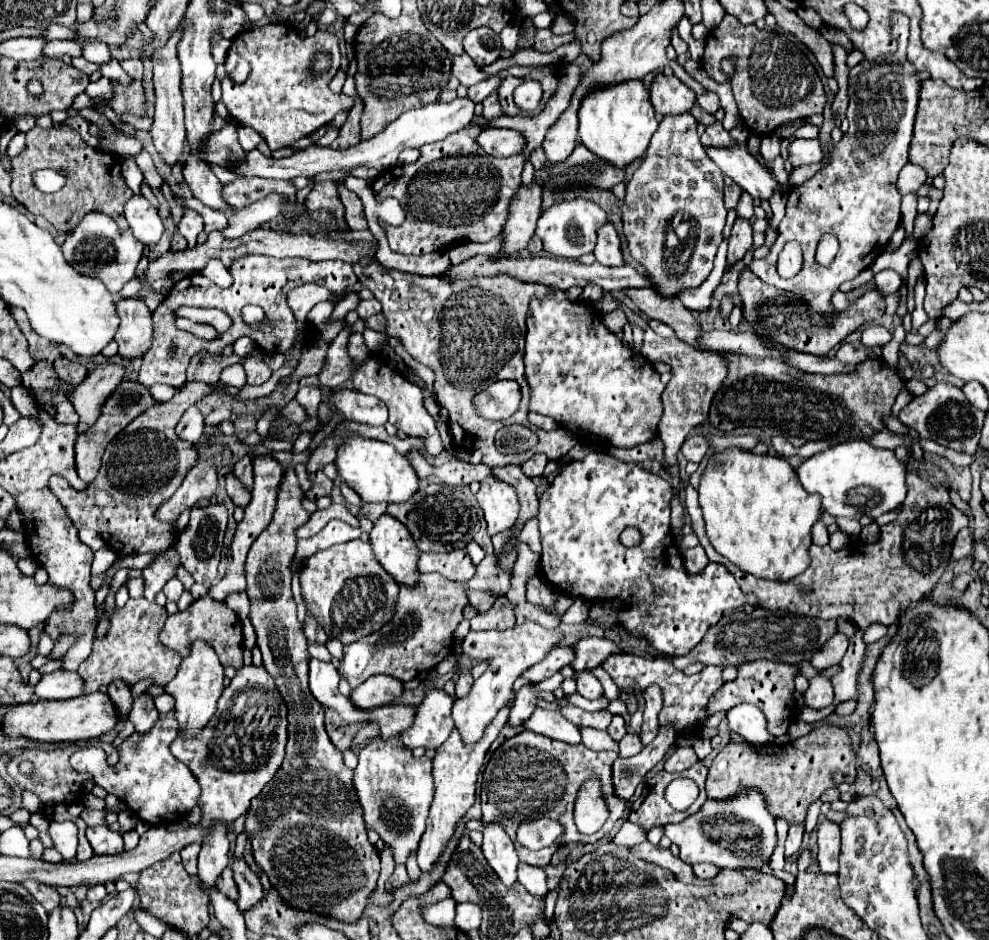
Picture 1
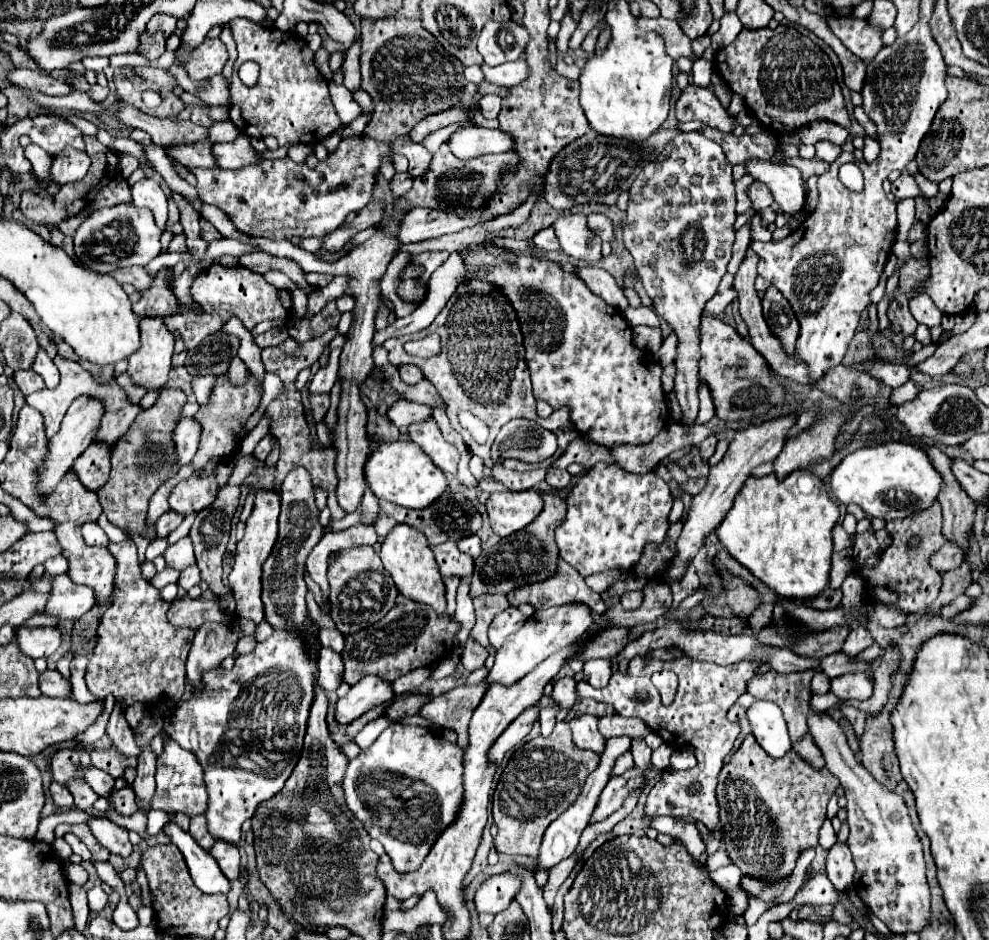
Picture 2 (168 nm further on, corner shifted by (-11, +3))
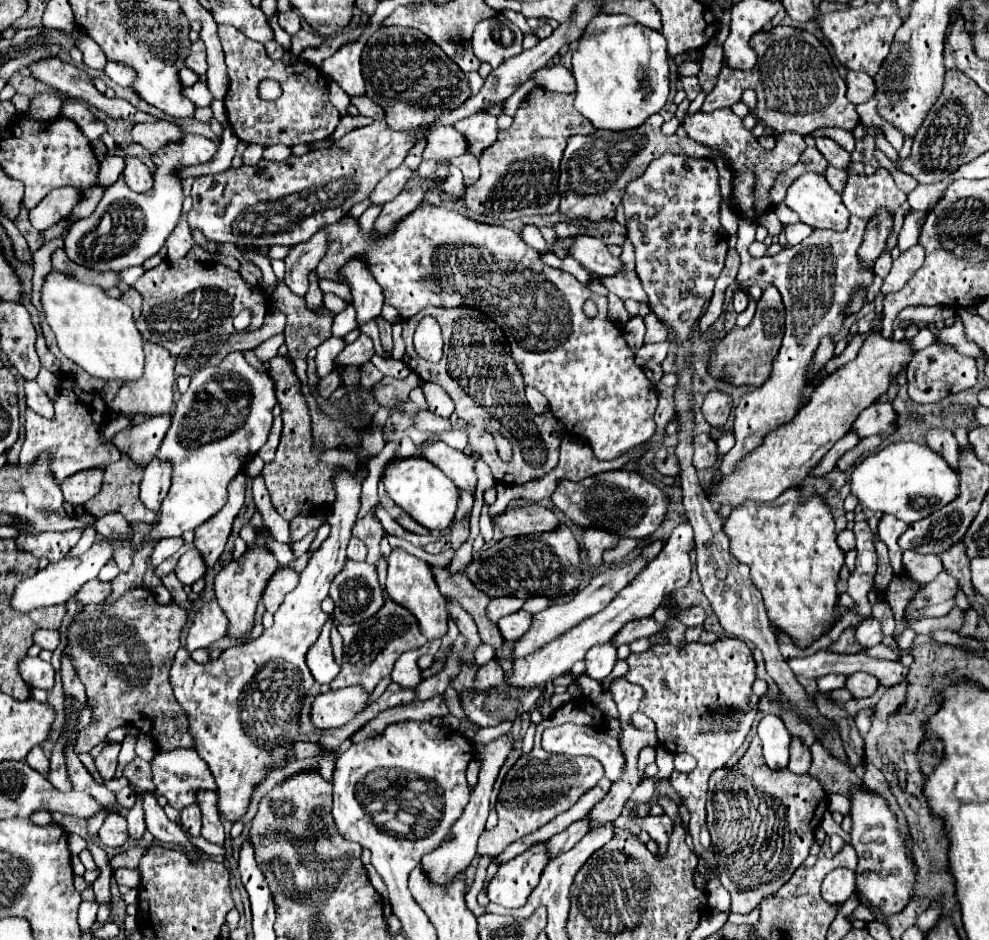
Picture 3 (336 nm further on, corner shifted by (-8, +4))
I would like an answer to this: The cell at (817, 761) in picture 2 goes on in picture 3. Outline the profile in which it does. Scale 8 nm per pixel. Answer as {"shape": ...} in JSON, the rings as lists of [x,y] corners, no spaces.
{"shape":[[[814,742],[812,748],[812,766],[810,774],[824,782],[824,788],[828,788],[828,794],[844,794],[848,796],[850,786],[862,786],[862,770],[854,770],[852,766],[846,766],[844,762],[832,758],[820,742]]]}

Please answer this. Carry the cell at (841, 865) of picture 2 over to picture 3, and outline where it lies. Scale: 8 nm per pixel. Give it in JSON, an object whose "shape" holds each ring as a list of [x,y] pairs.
{"shape":[[[836,868],[826,874],[822,882],[822,896],[830,904],[844,904],[854,894],[854,872],[848,868]]]}

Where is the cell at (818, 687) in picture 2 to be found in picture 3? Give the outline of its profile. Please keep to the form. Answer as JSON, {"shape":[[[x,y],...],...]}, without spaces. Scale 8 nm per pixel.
{"shape":[[[836,674],[824,676],[824,678],[818,680],[818,690],[820,690],[822,694],[828,694],[828,692],[832,692],[832,690],[836,690],[836,688],[842,688],[842,686],[844,686],[844,678],[846,678],[846,676],[836,676]]]}

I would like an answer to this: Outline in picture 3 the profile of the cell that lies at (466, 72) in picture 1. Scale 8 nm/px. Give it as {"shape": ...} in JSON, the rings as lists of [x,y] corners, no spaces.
{"shape":[[[562,64],[544,66],[538,70],[538,74],[532,74],[530,80],[534,80],[540,88],[552,90],[552,92],[574,92],[576,82],[570,70],[566,70]]]}

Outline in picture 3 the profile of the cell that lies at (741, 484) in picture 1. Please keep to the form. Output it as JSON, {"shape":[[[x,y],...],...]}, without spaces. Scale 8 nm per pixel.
{"shape":[[[792,486],[774,502],[750,500],[734,508],[724,520],[724,534],[730,538],[732,554],[750,566],[752,582],[762,592],[772,624],[790,634],[800,648],[820,638],[834,618],[836,580],[844,564],[828,502],[824,498],[798,502],[798,486]]]}

